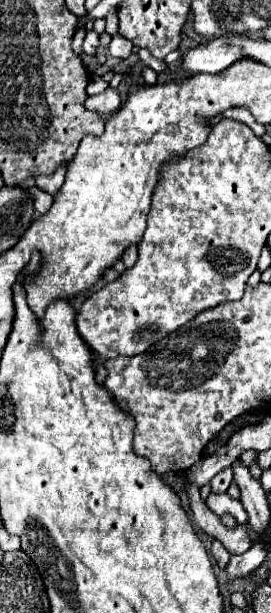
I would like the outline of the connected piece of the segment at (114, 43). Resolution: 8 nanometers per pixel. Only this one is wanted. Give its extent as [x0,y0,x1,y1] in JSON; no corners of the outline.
[108,34,133,60]

